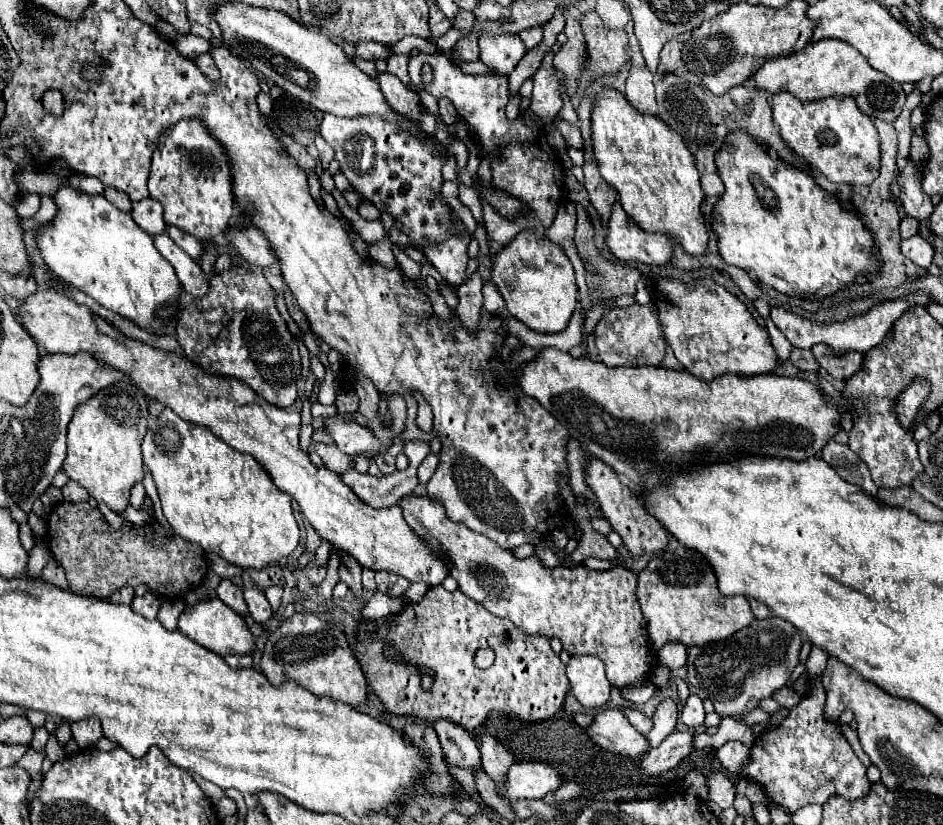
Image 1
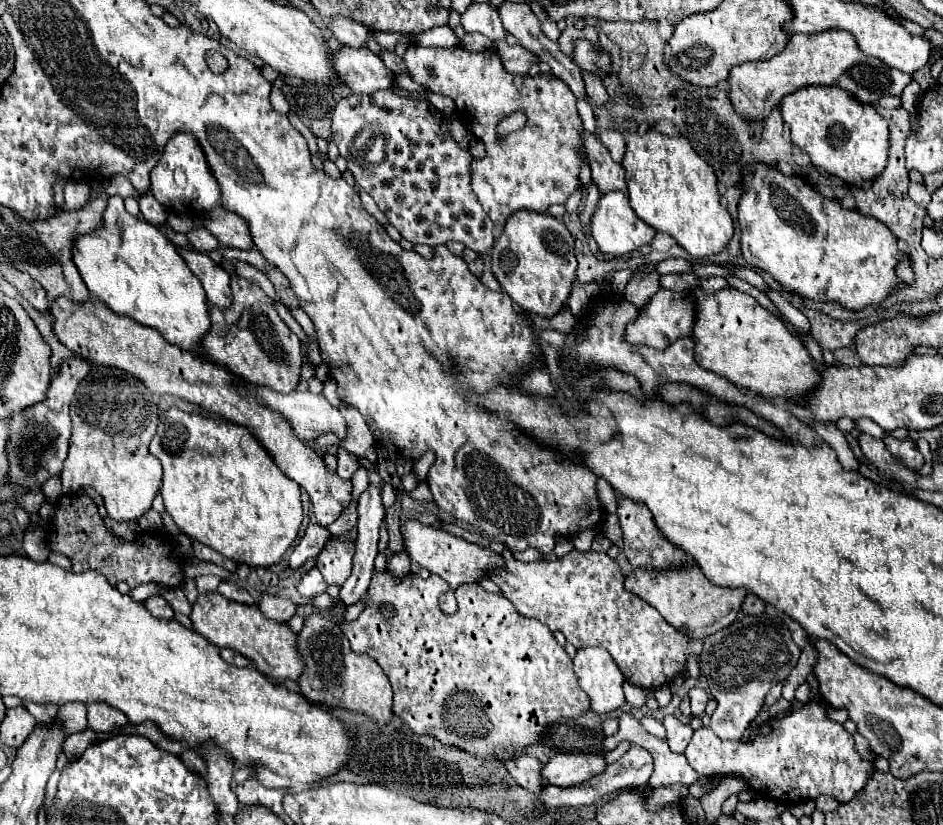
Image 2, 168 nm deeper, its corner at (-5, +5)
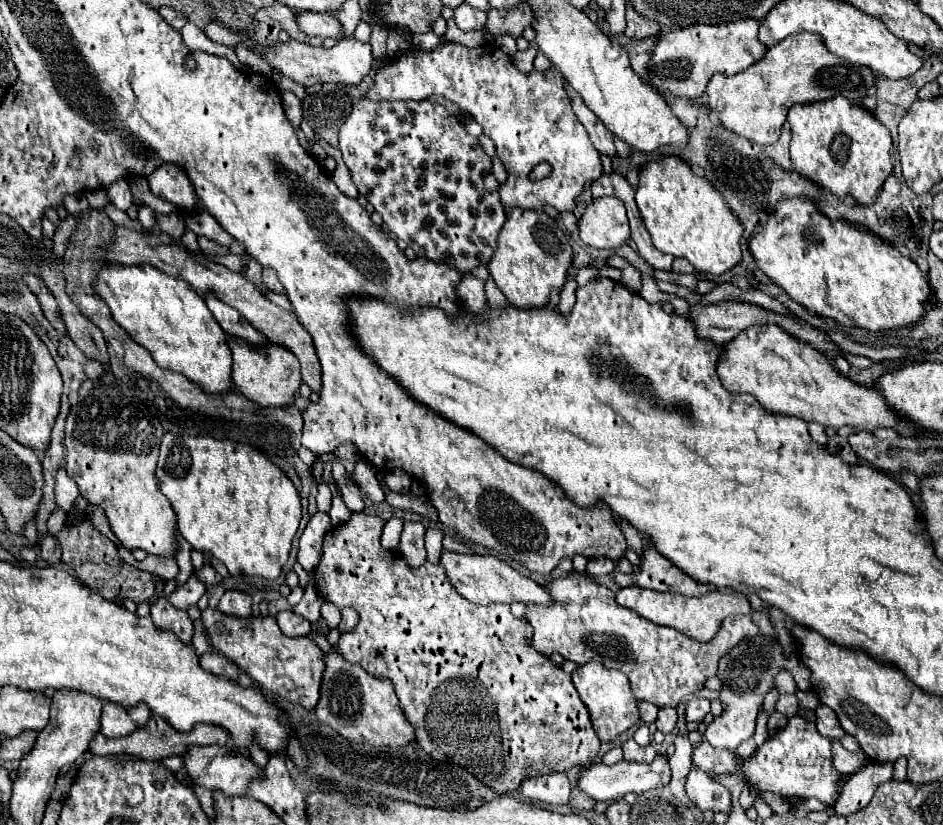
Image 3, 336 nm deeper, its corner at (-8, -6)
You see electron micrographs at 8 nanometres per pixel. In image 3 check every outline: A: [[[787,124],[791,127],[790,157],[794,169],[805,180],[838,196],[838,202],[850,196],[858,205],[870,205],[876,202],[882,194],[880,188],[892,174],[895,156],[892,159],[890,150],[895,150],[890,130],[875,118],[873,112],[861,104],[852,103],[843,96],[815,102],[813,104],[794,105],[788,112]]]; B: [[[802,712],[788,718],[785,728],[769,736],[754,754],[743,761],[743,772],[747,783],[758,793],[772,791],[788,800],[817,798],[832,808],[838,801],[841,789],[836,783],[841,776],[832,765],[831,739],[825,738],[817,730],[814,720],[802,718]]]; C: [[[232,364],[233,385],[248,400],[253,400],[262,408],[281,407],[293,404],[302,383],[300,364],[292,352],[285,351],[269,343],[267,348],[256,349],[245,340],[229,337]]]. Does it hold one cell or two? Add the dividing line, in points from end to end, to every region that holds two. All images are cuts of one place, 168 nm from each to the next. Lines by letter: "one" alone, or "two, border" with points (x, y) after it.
A: one
B: one
C: one

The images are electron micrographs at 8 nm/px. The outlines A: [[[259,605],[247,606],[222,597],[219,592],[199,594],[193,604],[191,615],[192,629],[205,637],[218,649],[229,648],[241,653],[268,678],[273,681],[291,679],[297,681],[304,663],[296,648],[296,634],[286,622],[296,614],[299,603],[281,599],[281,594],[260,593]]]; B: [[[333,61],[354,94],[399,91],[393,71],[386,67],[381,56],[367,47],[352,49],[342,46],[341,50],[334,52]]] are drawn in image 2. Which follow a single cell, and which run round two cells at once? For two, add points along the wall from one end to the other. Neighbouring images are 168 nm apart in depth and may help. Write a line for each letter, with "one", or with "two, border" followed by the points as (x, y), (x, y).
A: two, border (255, 606), (269, 619), (285, 623)
B: one

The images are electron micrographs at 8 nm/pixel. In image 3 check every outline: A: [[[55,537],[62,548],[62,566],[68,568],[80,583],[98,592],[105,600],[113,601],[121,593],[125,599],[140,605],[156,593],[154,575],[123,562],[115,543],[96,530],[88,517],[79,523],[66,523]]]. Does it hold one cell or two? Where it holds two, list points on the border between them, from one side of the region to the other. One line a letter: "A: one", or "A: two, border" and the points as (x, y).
A: one

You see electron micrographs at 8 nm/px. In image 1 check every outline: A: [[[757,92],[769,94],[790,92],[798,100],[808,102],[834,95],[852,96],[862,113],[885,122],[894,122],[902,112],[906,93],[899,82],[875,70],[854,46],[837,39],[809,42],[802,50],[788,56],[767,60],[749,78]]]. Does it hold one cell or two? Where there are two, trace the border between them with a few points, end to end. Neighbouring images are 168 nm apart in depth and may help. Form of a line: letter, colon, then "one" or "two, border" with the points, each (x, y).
A: one

